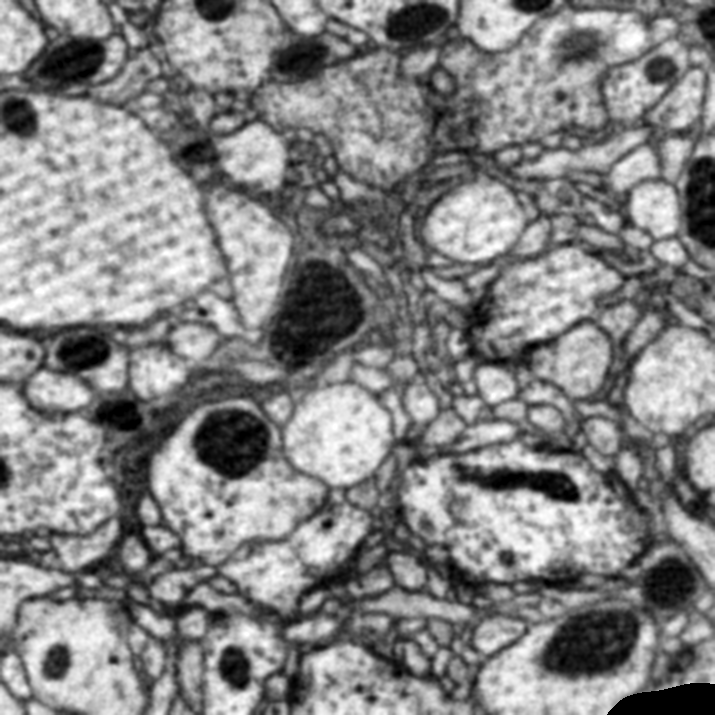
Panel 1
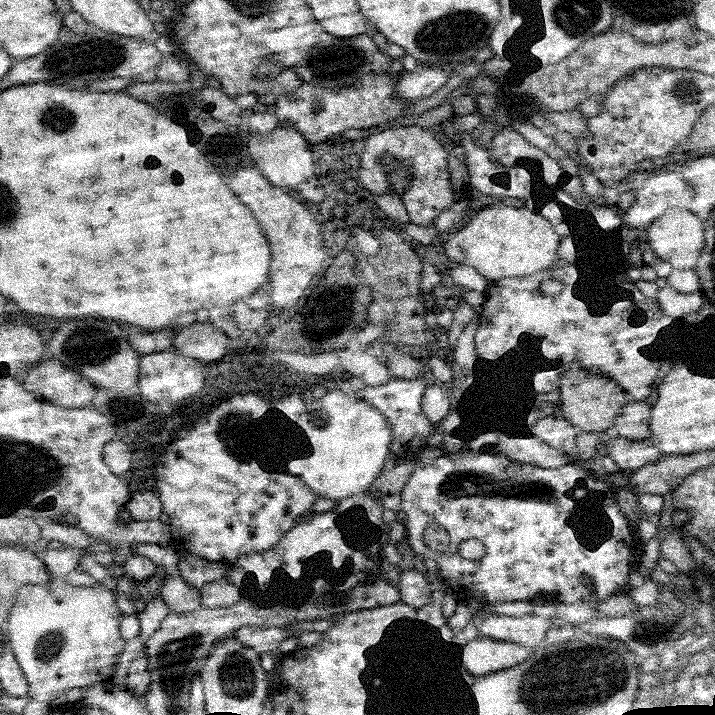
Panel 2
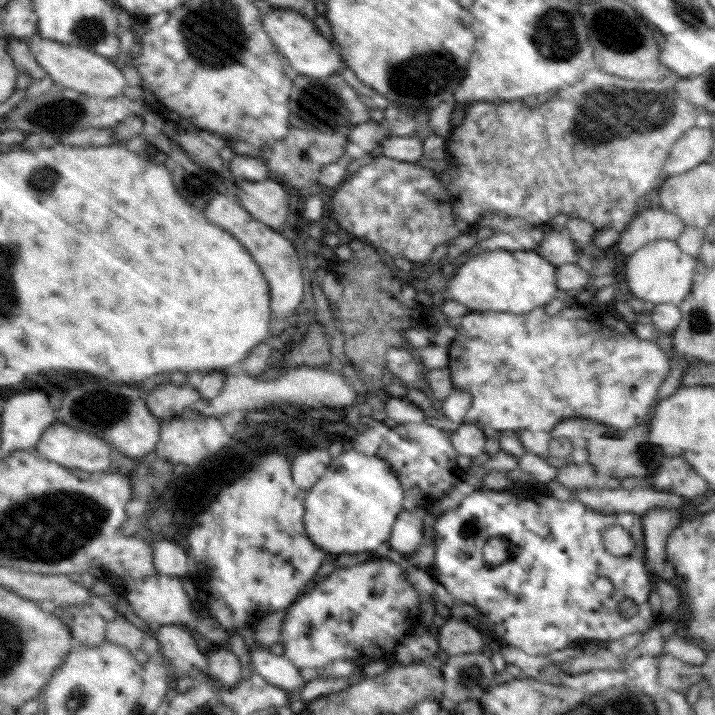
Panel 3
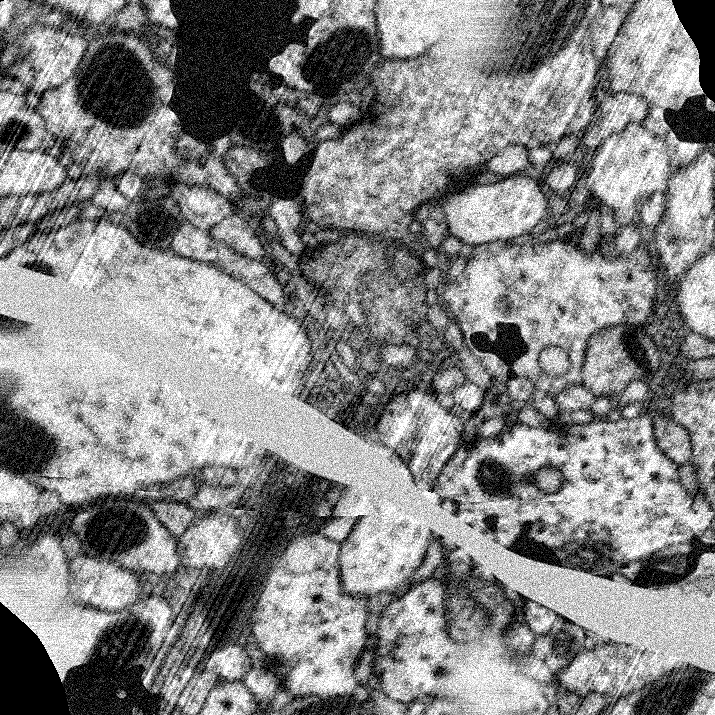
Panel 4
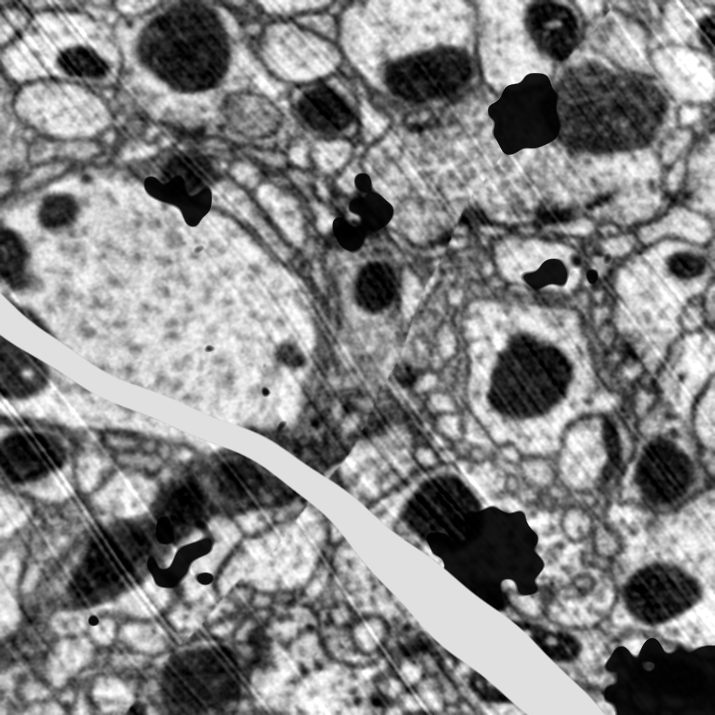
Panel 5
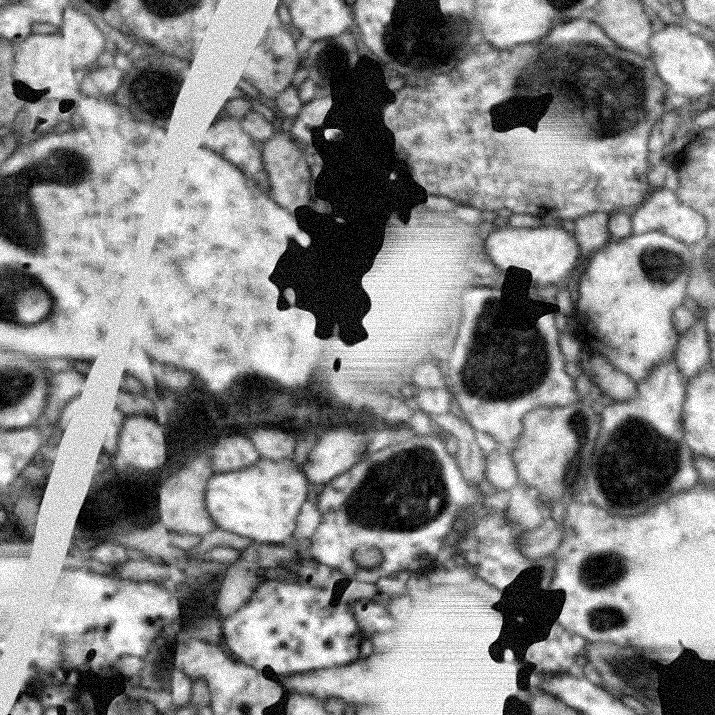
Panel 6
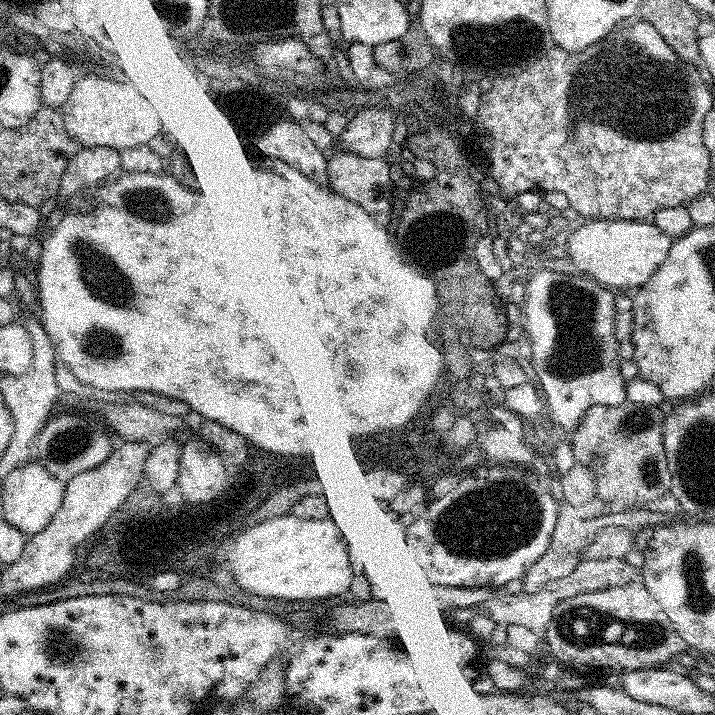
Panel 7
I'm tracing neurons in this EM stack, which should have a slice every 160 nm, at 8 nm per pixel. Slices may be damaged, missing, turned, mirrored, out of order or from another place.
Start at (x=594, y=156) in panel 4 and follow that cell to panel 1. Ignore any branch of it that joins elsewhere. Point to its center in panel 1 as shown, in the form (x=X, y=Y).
(x=654, y=205)

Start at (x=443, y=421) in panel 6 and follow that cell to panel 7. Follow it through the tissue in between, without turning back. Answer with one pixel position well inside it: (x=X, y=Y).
(x=571, y=536)

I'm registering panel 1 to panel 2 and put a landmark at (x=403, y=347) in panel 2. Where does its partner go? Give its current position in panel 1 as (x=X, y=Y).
(x=388, y=344)

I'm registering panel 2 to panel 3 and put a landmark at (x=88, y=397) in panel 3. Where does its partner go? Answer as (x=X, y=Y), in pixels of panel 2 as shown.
(x=65, y=344)

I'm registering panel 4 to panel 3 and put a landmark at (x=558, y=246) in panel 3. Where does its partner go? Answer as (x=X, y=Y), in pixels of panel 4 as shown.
(x=519, y=163)

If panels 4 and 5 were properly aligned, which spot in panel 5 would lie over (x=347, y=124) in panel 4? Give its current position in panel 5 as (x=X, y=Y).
(x=413, y=134)

